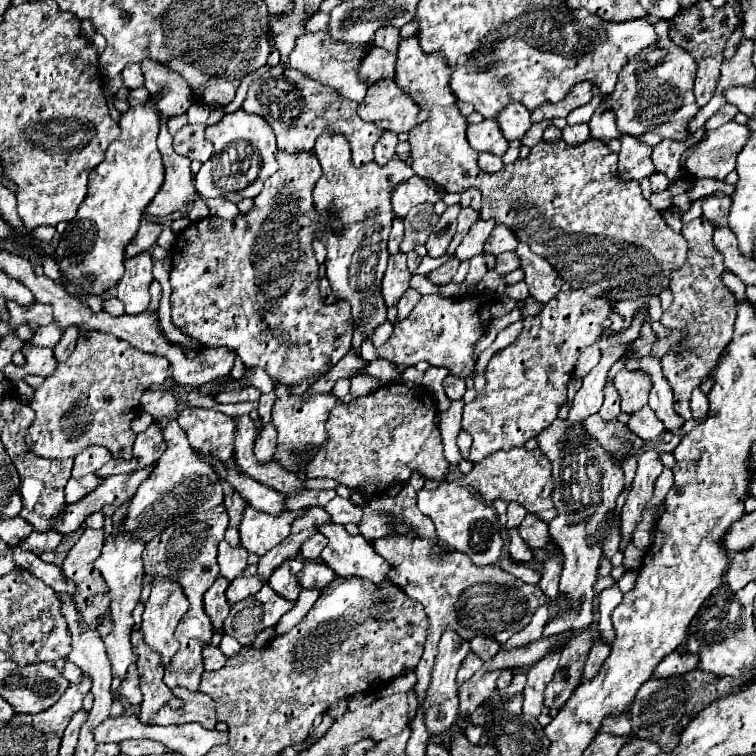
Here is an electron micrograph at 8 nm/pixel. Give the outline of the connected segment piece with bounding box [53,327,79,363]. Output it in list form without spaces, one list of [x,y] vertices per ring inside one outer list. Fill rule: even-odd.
[[[67,327],[67,329],[65,329],[59,345],[53,349],[55,359],[57,359],[59,363],[63,363],[63,361],[73,353],[73,349],[75,349],[75,345],[77,345],[77,337],[79,337],[79,327]]]

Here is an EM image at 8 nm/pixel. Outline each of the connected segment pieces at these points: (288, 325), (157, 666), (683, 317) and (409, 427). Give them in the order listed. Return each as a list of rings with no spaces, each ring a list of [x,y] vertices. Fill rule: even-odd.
[[[277,151],[275,157],[279,169],[265,181],[249,213],[239,213],[231,221],[207,217],[179,233],[171,249],[171,321],[201,345],[229,347],[241,357],[245,367],[261,367],[273,381],[281,379],[281,383],[293,387],[313,375],[325,375],[329,367],[345,357],[351,347],[353,317],[349,303],[337,301],[325,305],[319,291],[319,263],[311,245],[317,239],[317,223],[321,217],[313,201],[313,187],[321,177],[317,155],[313,151]],[[249,305],[267,311],[249,317]]]
[[[133,627],[131,643],[133,643],[133,653],[137,655],[137,669],[139,669],[139,675],[141,675],[141,691],[143,691],[141,711],[147,711],[145,717],[149,719],[149,715],[153,715],[163,705],[169,705],[169,703],[173,703],[173,707],[179,707],[181,703],[177,703],[173,699],[171,689],[163,683],[161,657],[157,657],[149,649],[139,627]]]
[[[699,217],[699,219],[683,225],[681,235],[687,239],[689,251],[687,251],[687,259],[685,259],[683,267],[675,269],[669,277],[671,279],[669,289],[673,291],[675,299],[673,299],[671,307],[661,317],[661,323],[669,329],[687,329],[689,331],[689,339],[683,341],[681,345],[677,345],[675,349],[671,349],[661,359],[663,375],[669,381],[673,395],[675,395],[675,411],[683,419],[691,419],[691,407],[689,407],[691,391],[697,385],[701,385],[701,381],[707,377],[711,367],[717,363],[717,359],[729,345],[729,341],[733,337],[733,325],[737,319],[735,295],[723,283],[723,273],[725,273],[723,255],[715,249],[711,233],[713,233],[713,225],[705,217]],[[679,347],[685,347],[687,351],[677,355]]]
[[[403,383],[381,385],[375,393],[337,405],[327,419],[327,443],[319,449],[315,459],[305,467],[307,477],[331,477],[349,489],[365,487],[369,495],[381,495],[393,483],[405,483],[413,471],[425,475],[425,479],[443,481],[449,463],[443,457],[441,433],[435,421],[437,409],[433,397],[423,387],[407,387]]]

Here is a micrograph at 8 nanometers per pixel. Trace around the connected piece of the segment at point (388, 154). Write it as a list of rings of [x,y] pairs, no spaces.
[[[383,133],[379,137],[379,141],[375,143],[375,161],[379,165],[385,165],[389,159],[393,159],[397,143],[399,143],[399,139],[395,133]]]

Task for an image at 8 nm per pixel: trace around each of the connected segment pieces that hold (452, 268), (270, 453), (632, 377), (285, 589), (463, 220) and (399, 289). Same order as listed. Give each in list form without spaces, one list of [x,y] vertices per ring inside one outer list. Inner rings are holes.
[[[451,257],[447,263],[443,263],[439,269],[435,269],[435,271],[431,271],[429,273],[429,279],[433,281],[433,283],[439,283],[439,285],[447,285],[451,279],[453,279],[453,275],[455,275],[455,271],[457,271],[457,267],[459,267],[459,259],[457,257]]]
[[[269,423],[265,429],[261,429],[257,441],[255,441],[255,457],[259,463],[271,463],[275,461],[275,447],[277,447],[277,431]]]
[[[623,369],[615,375],[613,383],[615,383],[615,389],[621,395],[621,411],[635,413],[637,409],[647,405],[649,391],[653,387],[649,373]]]
[[[289,561],[285,565],[281,565],[269,579],[269,587],[279,593],[283,599],[291,599],[295,601],[301,593],[301,585],[297,581],[297,573],[301,571],[303,561]]]
[[[471,207],[461,209],[461,213],[459,213],[459,227],[457,227],[457,233],[455,233],[453,241],[451,241],[449,247],[447,247],[447,255],[453,255],[453,253],[455,253],[455,249],[459,247],[459,243],[461,243],[463,237],[467,235],[469,227],[471,227],[477,219],[479,219],[479,213],[475,213]]]
[[[405,253],[391,255],[383,277],[383,287],[381,287],[387,307],[395,307],[401,301],[403,293],[409,289],[409,281],[411,281],[411,273],[405,263]]]

